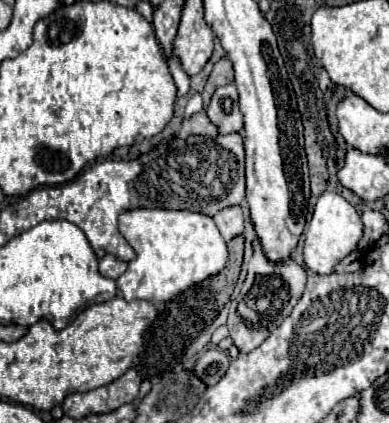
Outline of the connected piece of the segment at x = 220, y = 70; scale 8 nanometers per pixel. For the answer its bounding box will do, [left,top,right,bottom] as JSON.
[203,58,233,106]

